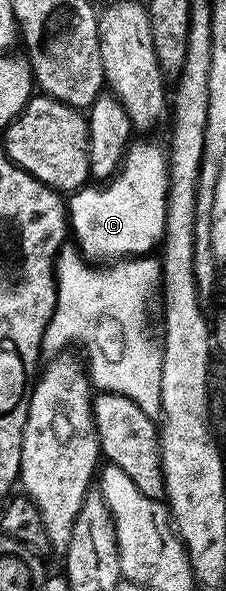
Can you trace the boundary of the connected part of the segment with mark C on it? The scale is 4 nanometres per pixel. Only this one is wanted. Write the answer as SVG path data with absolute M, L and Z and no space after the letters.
M139 140L126 148L125 161L112 180L100 186L78 188L68 197L67 224L72 239L73 236L77 239L76 247L90 261L121 262L126 258L140 258L152 253L164 237L170 160L164 147Z

